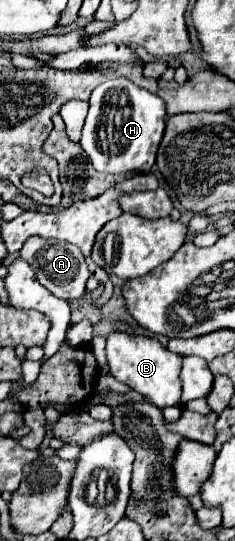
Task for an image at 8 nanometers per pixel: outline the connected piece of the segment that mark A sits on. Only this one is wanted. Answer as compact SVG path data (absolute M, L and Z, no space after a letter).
M31 237L25 241L23 249L19 251L21 259L25 259L31 269L37 275L37 281L51 291L55 297L71 301L71 299L79 299L85 293L85 281L89 279L89 269L85 263L83 253L79 251L77 245L73 243L63 243L57 239L41 239L41 237Z

